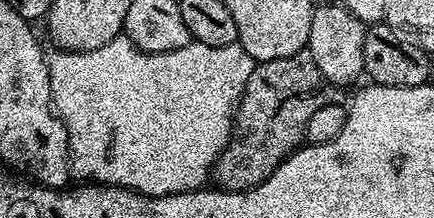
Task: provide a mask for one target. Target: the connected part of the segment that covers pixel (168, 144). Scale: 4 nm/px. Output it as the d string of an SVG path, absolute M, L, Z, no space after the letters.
M125 35L115 37L111 42L107 42L103 46L99 46L95 50L87 50L86 52L63 52L53 50L47 56L49 62L49 81L51 82L51 94L53 95L53 107L61 121L65 123L65 129L69 135L69 167L74 177L82 176L80 179L85 182L95 184L107 184L114 188L130 188L132 192L142 192L144 196L170 196L171 194L179 194L180 192L195 192L206 187L207 181L210 179L213 165L216 164L221 156L221 151L227 146L229 136L233 133L233 117L237 115L237 104L241 100L243 90L247 86L247 78L251 78L255 61L251 58L251 54L247 54L247 50L243 50L238 43L231 46L203 46L196 42L190 42L187 46L183 46L179 50L171 50L170 52L144 52L139 50L139 46L135 46L135 42L131 42Z

